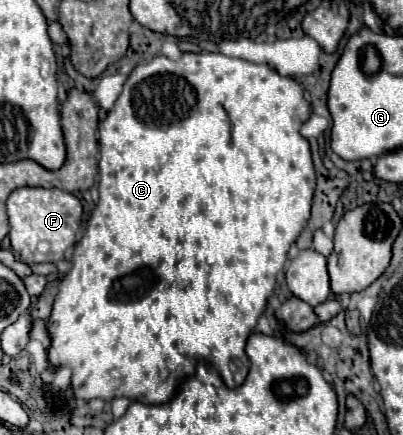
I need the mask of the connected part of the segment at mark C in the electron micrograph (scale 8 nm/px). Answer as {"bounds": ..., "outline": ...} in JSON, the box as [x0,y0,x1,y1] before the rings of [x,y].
{"bounds":[46,36,316,404],"outline":[[[164,36],[164,42],[162,42],[162,48],[160,48],[160,54],[154,56],[148,64],[142,64],[142,66],[136,66],[126,84],[124,84],[124,90],[122,94],[118,96],[118,100],[114,102],[114,106],[108,110],[106,118],[100,122],[98,126],[98,144],[100,144],[100,162],[98,162],[98,204],[94,208],[94,212],[90,214],[90,220],[86,224],[86,230],[80,238],[80,242],[74,246],[74,252],[72,252],[72,266],[70,270],[64,274],[64,278],[60,280],[58,284],[58,294],[54,298],[54,304],[52,304],[52,314],[46,322],[46,328],[48,328],[48,334],[50,334],[50,348],[48,348],[48,366],[58,370],[58,368],[70,368],[72,370],[72,378],[70,378],[70,386],[72,386],[72,394],[74,398],[82,398],[82,400],[94,400],[94,398],[100,398],[100,400],[112,400],[112,398],[120,398],[120,396],[126,396],[130,400],[136,400],[136,402],[142,402],[142,404],[166,404],[170,402],[170,398],[176,394],[176,390],[184,384],[186,378],[192,376],[194,368],[196,368],[196,362],[200,360],[206,360],[210,362],[212,366],[216,366],[216,370],[220,372],[224,384],[228,388],[236,388],[240,386],[244,380],[246,380],[246,374],[248,374],[248,368],[250,368],[250,360],[244,352],[244,346],[246,346],[246,338],[248,334],[256,328],[256,320],[258,316],[264,312],[266,304],[268,304],[268,298],[276,286],[276,274],[282,270],[284,262],[286,262],[286,254],[288,254],[288,248],[290,244],[294,244],[294,240],[298,238],[298,234],[302,232],[302,228],[306,226],[308,218],[310,218],[310,204],[312,204],[312,194],[314,194],[314,186],[316,186],[316,176],[314,176],[314,166],[312,166],[312,156],[310,156],[310,146],[306,142],[306,138],[302,138],[298,134],[300,126],[308,120],[310,116],[310,104],[308,100],[304,100],[304,94],[302,94],[302,88],[296,80],[292,78],[286,78],[286,76],[280,76],[276,70],[272,70],[270,66],[266,64],[256,64],[256,62],[248,62],[248,60],[242,60],[242,58],[232,58],[232,56],[224,56],[224,54],[192,54],[192,52],[183,52],[180,50],[177,39],[173,36]]]}

